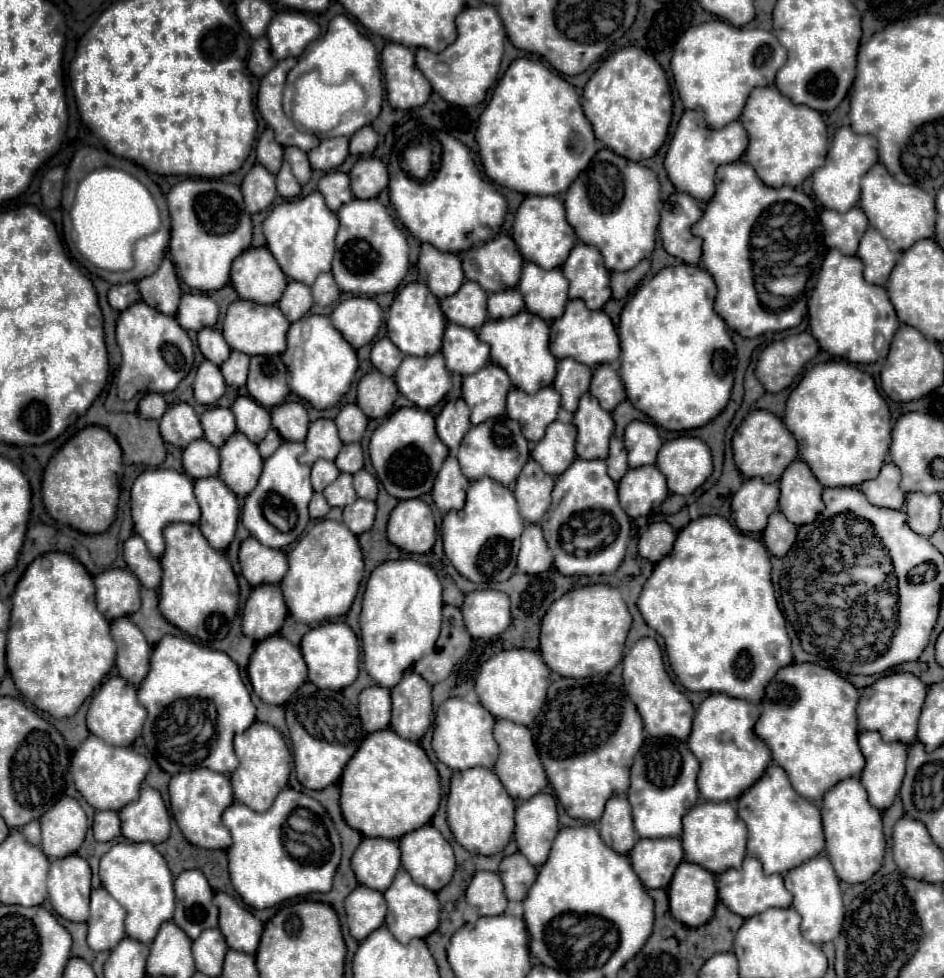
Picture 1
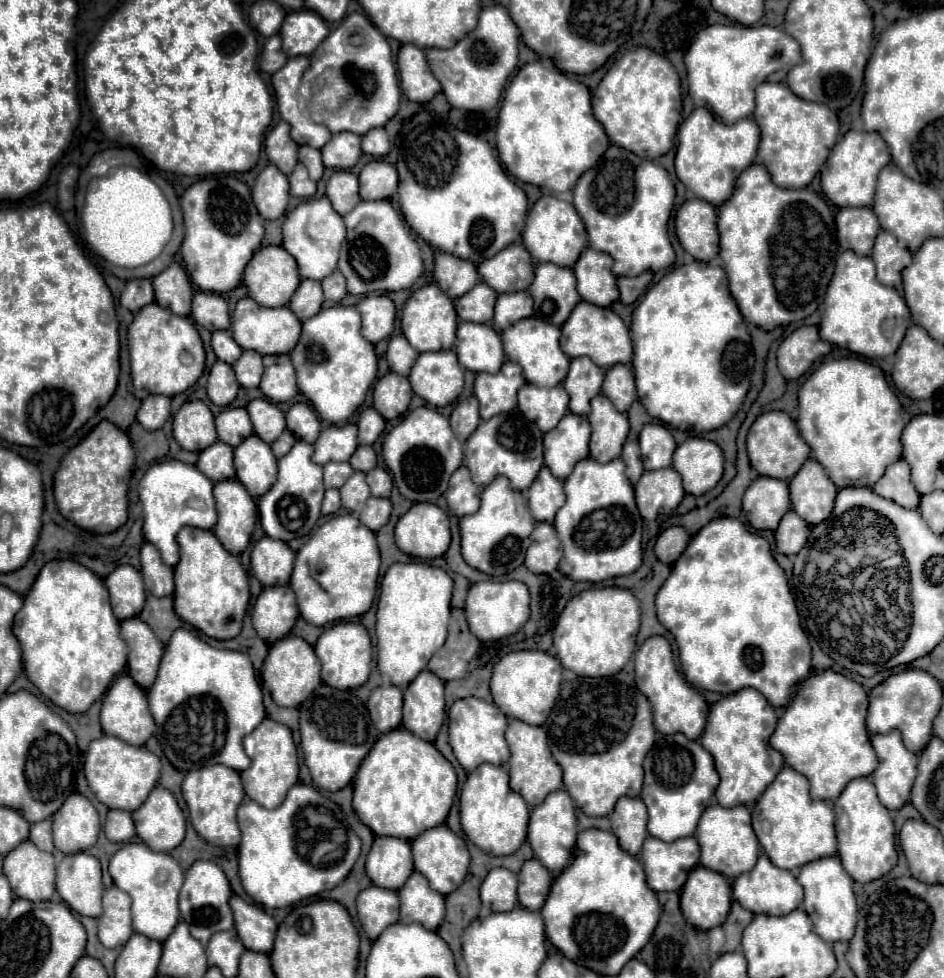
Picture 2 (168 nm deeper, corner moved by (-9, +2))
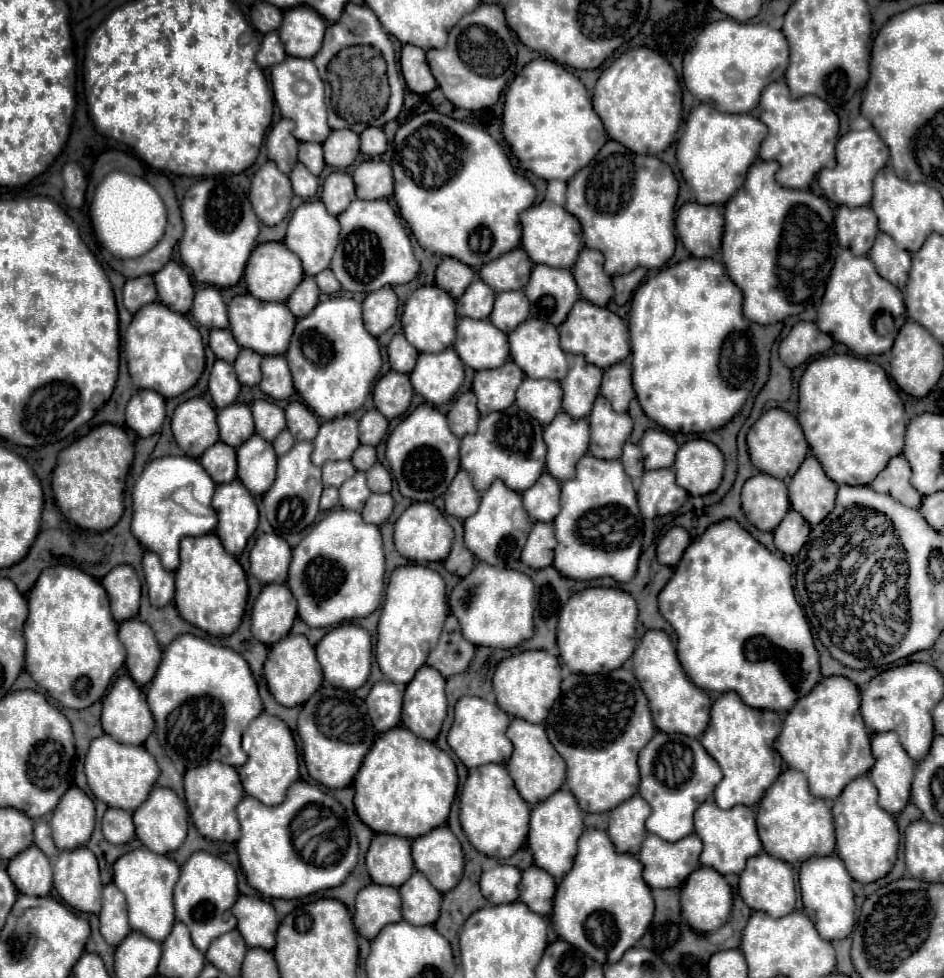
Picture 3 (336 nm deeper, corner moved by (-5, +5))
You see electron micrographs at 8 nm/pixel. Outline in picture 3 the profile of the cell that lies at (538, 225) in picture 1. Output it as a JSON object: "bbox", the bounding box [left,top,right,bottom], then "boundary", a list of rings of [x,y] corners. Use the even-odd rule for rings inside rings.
{"bbox":[521,200,583,268],"boundary":[[[543,200],[541,204],[531,206],[521,214],[521,226],[523,226],[521,246],[535,264],[547,264],[555,268],[571,268],[575,264],[579,250],[583,248],[581,224],[563,206]]]}

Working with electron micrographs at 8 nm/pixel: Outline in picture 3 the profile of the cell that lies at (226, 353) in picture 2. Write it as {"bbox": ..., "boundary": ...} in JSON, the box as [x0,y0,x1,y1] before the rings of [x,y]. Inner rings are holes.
{"bbox":[209,330,239,362],"boundary":[[[211,330],[211,338],[209,338],[209,346],[213,350],[213,354],[225,362],[235,362],[237,354],[239,354],[239,344],[235,342],[231,330]]]}

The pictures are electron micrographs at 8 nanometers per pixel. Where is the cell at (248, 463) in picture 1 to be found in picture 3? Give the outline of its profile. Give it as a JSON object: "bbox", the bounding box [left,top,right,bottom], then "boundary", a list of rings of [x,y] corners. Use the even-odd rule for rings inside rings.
{"bbox":[237,434,277,496],"boundary":[[[253,434],[237,448],[237,476],[251,490],[253,496],[261,496],[271,488],[275,480],[277,456],[269,442],[263,442],[259,434]]]}

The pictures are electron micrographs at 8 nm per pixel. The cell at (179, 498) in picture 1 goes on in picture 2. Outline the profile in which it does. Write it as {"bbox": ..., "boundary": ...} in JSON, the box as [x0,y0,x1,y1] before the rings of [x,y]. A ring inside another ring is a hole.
{"bbox":[139,461,217,567],"boundary":[[[161,461],[147,469],[143,479],[139,481],[139,499],[143,505],[143,535],[145,541],[151,541],[163,557],[163,561],[171,567],[179,561],[179,545],[177,533],[183,527],[199,527],[213,529],[217,521],[215,499],[213,499],[213,481],[203,477],[195,465],[183,461]]]}

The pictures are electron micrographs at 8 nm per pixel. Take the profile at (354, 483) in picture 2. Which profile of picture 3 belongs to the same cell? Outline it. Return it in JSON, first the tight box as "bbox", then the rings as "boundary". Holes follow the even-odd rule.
{"bbox":[339,472,371,510],"boundary":[[[355,472],[353,478],[349,478],[341,488],[339,488],[339,498],[341,506],[347,510],[361,510],[363,502],[369,498],[371,490],[367,488],[365,482],[365,472]]]}

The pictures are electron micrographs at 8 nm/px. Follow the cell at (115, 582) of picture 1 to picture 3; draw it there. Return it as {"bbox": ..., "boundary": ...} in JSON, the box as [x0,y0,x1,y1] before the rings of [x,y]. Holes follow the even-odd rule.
{"bbox":[101,564,141,622],"boundary":[[[129,564],[115,566],[101,580],[101,584],[109,594],[111,612],[117,622],[137,616],[139,600],[141,600],[141,582],[137,578],[137,572]]]}

